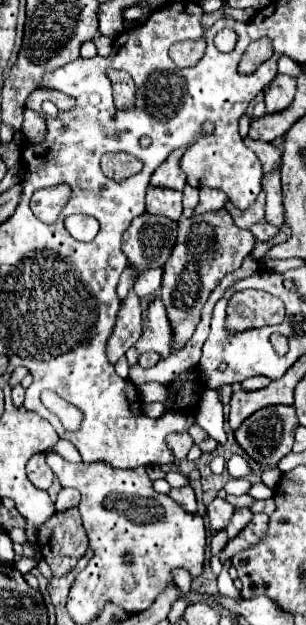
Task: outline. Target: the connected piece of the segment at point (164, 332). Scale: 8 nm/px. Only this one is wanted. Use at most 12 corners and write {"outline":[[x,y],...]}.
{"outline":[[152,296],[144,314],[139,356],[170,356],[172,330],[164,304]]}

